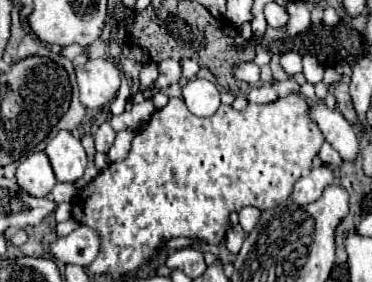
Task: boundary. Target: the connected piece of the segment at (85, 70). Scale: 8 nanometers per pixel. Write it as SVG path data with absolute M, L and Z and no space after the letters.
M87 60L81 68L77 68L77 84L79 84L79 100L83 106L97 110L103 104L109 104L121 84L121 76L111 60Z

